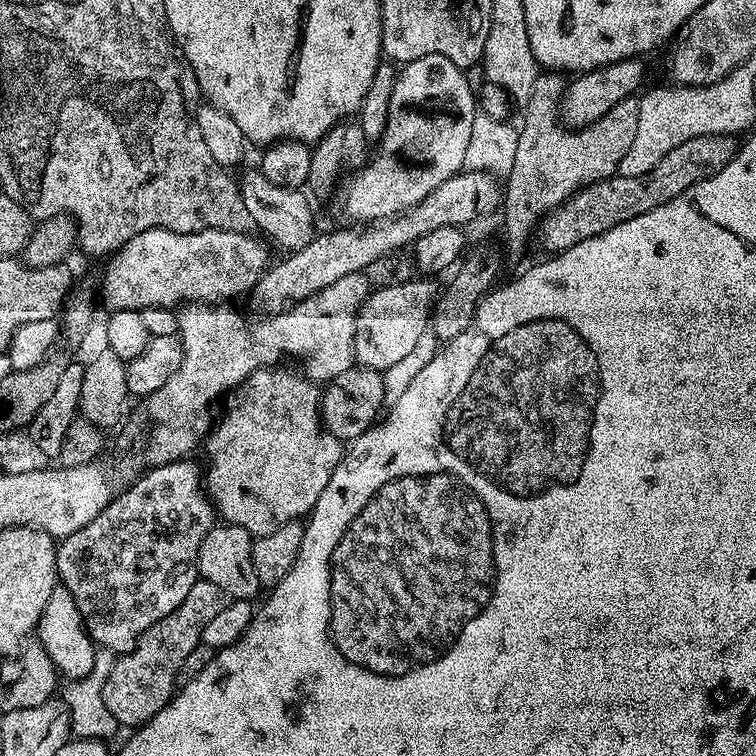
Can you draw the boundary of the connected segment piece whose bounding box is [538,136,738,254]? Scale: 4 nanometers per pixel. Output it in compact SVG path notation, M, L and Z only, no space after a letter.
M736 136L692 138L690 142L684 142L682 146L676 146L674 150L670 150L670 154L666 154L666 158L662 158L662 162L658 162L658 166L654 166L654 170L650 170L646 174L637 176L617 174L608 177L607 180L599 180L584 188L579 188L565 204L555 208L540 221L538 240L540 236L540 244L545 248L545 253L555 254L566 251L570 246L578 246L578 242L586 242L586 238L606 234L606 230L614 230L614 226L622 226L622 222L630 222L630 218L638 218L638 214L647 214L649 210L654 210L654 206L662 206L666 202L670 202L670 198L678 198L678 194L682 194L682 190L690 190L690 186L718 174L718 170L722 170L722 166L726 166L736 157L737 147Z

